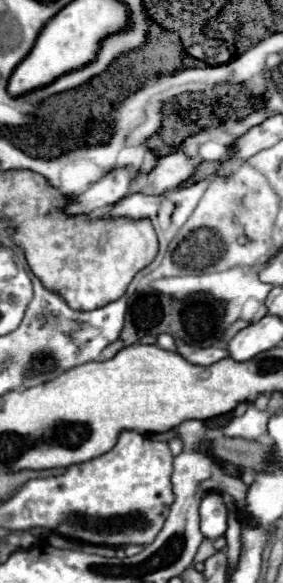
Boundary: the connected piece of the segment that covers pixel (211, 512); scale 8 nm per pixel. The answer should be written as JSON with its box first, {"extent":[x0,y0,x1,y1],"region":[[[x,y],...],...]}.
{"extent":[201,493,227,539],"region":[[[209,493],[201,501],[201,533],[207,539],[217,539],[225,535],[227,529],[227,509],[219,493]]]}

